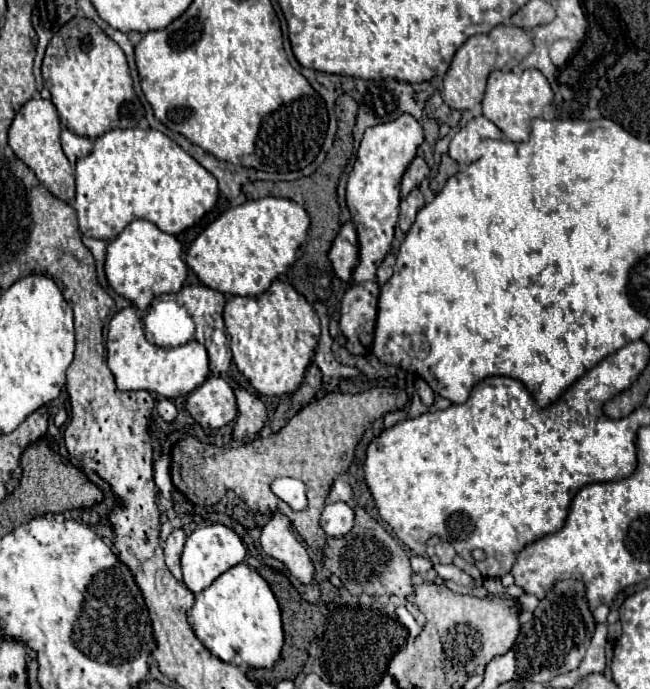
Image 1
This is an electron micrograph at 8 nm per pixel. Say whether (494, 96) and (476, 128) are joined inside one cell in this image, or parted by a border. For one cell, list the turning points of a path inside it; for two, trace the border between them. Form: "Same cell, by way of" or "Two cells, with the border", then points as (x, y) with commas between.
Two cells, with the border (480, 113), (501, 129), (505, 139)

